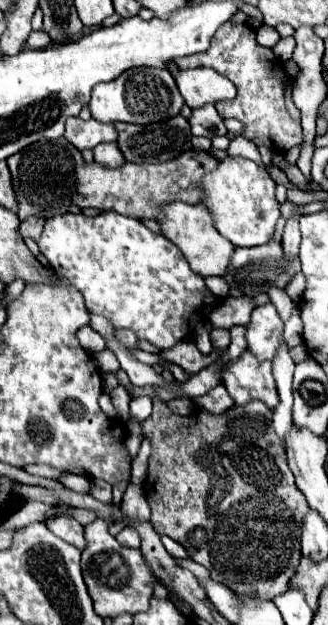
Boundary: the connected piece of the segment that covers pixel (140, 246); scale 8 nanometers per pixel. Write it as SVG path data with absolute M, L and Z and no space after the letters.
M105 211L97 217L83 213L65 213L45 221L39 249L51 263L51 267L69 277L69 281L83 293L85 305L91 313L107 317L115 329L131 329L139 339L147 339L161 349L169 349L175 343L189 339L189 323L205 315L211 309L211 291L205 287L203 277L189 269L187 259L179 249L159 233L149 231L139 219Z

